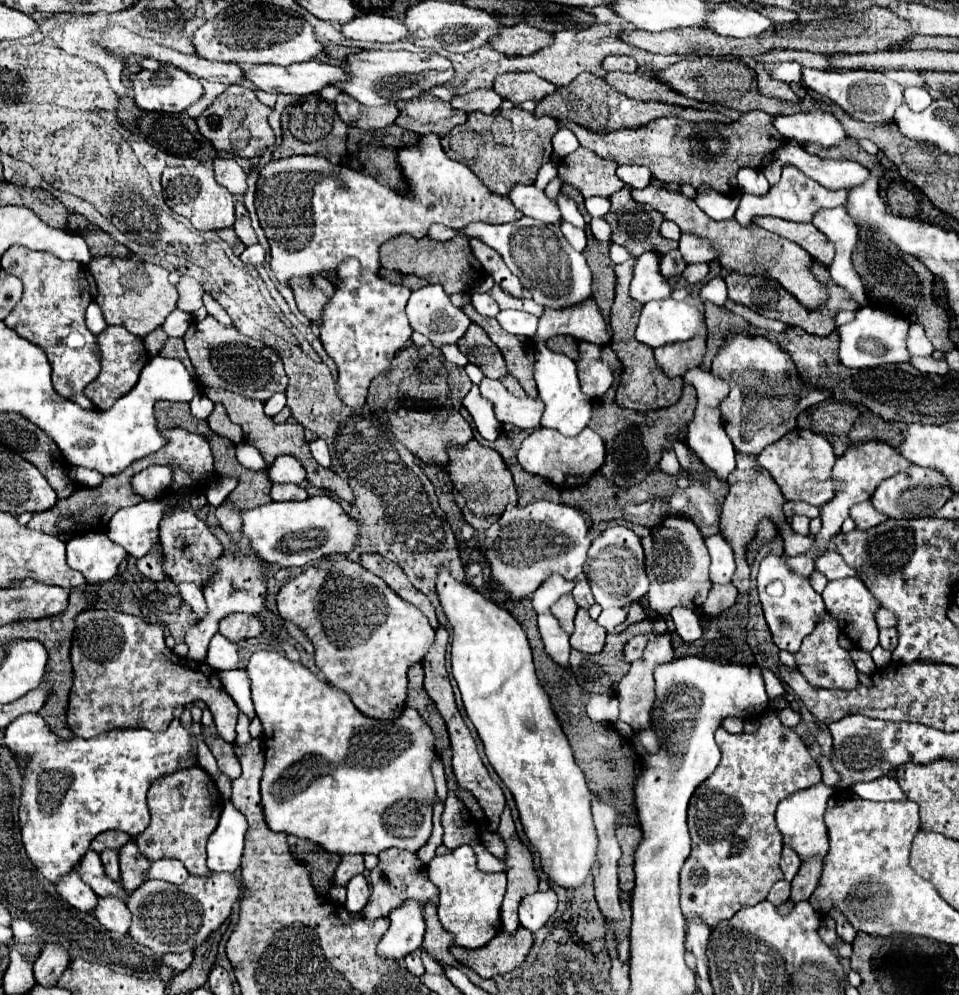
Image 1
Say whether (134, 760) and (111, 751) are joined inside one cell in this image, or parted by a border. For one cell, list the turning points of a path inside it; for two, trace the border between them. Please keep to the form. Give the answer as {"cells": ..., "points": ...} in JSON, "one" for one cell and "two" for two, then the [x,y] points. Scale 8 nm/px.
{"cells":"one","points":[[118,763]]}

